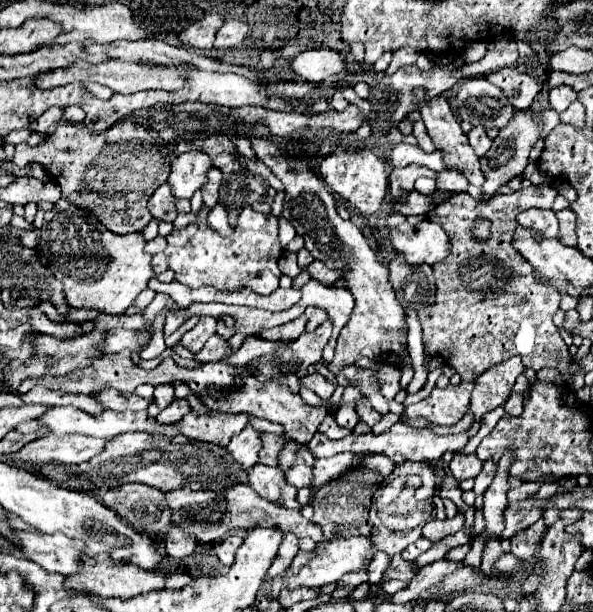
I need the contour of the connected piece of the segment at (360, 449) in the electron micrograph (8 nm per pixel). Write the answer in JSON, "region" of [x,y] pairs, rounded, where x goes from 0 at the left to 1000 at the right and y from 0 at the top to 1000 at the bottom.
{"region":[[[666,691],[659,701],[646,704],[642,711],[629,711],[629,708],[616,708],[616,711],[599,711],[599,708],[589,708],[585,714],[578,717],[555,717],[551,711],[545,708],[531,708],[528,717],[514,727],[524,743],[531,750],[541,750],[541,747],[562,747],[568,740],[578,740],[578,737],[595,737],[602,743],[619,743],[619,740],[646,740],[653,743],[663,757],[680,757],[683,750],[690,753],[727,753],[727,750],[740,750],[747,747],[750,737],[777,737],[784,727],[791,724],[791,701],[788,704],[777,704],[771,711],[737,711],[727,698],[717,698],[717,701],[700,701],[686,691]]]}

